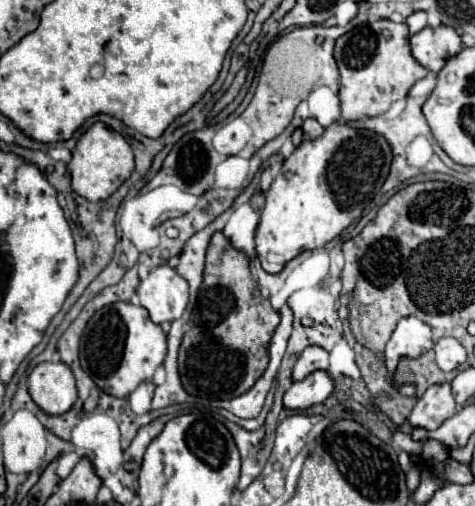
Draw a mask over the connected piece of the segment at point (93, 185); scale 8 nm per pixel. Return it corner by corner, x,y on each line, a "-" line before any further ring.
94,123
76,143
72,151
72,161
68,163
68,171
72,177
72,189
80,197
88,201
104,201
134,171
134,153
120,133
108,129
104,123

